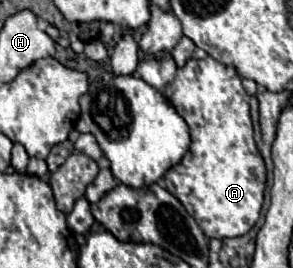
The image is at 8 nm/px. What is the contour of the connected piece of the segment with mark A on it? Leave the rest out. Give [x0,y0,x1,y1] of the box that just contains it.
[164,57,266,239]

